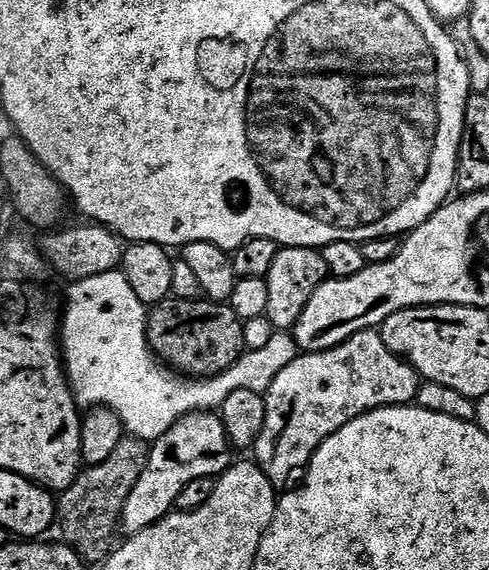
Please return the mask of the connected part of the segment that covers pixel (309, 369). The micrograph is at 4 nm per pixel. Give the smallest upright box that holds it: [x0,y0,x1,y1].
[253,330,419,490]

